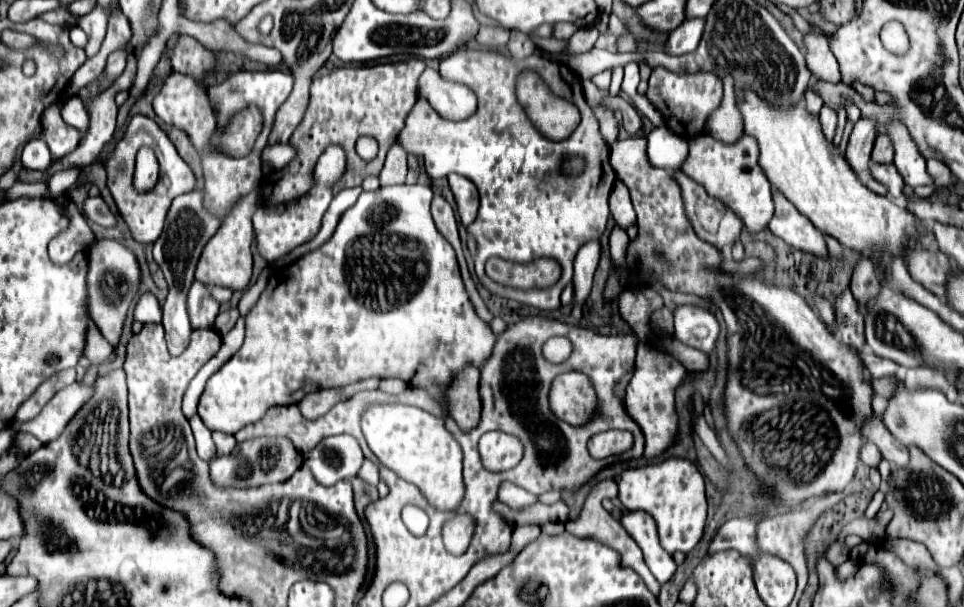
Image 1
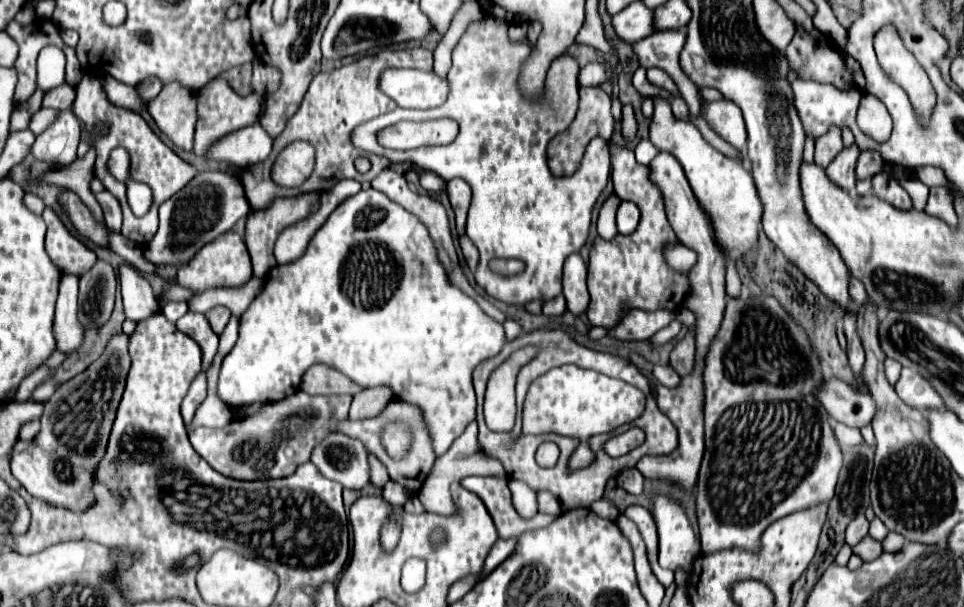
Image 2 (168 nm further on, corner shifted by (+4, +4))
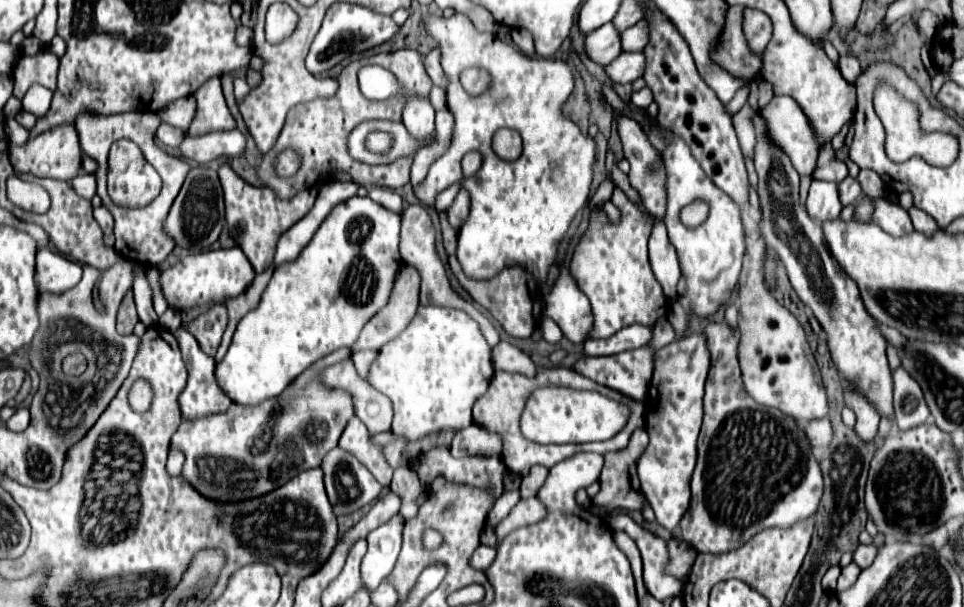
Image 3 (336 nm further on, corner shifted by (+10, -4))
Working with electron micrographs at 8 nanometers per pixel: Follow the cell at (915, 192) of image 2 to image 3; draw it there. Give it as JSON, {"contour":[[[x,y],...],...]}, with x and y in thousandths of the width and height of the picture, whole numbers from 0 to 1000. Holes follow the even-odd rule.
{"contour":[[[946,341],[946,344],[942,348],[942,354],[946,357],[948,377],[950,377],[950,381],[954,381],[954,384],[959,384],[961,390],[967,390],[967,384],[971,384],[971,381],[973,381],[971,364],[969,364],[965,354],[961,354],[959,348],[952,348],[950,341]]]}

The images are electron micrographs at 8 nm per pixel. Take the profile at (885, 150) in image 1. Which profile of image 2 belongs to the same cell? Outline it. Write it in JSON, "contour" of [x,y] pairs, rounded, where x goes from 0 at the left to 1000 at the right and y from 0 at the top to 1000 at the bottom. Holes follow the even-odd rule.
{"contour":[[[894,249],[892,252],[890,272],[888,272],[888,292],[890,295],[907,292],[915,278],[917,278],[917,262],[913,259],[913,252],[909,252],[909,249]]]}

